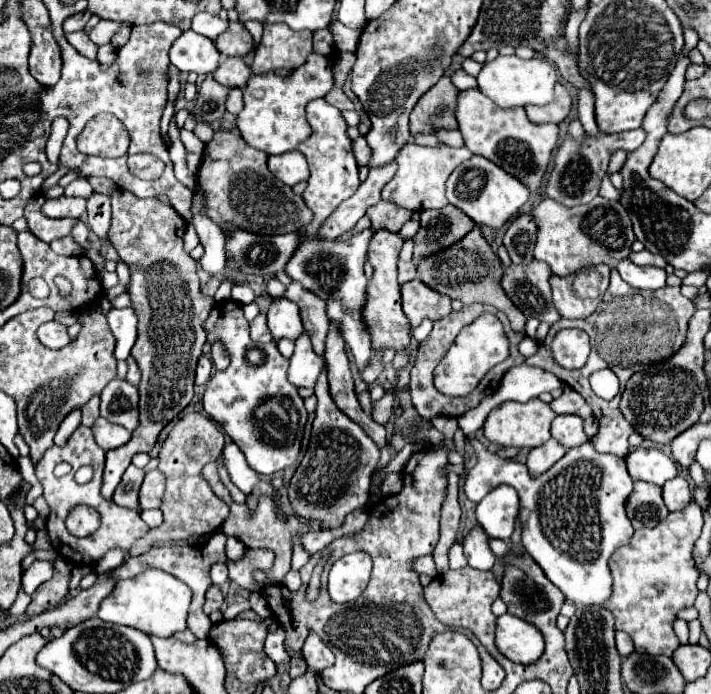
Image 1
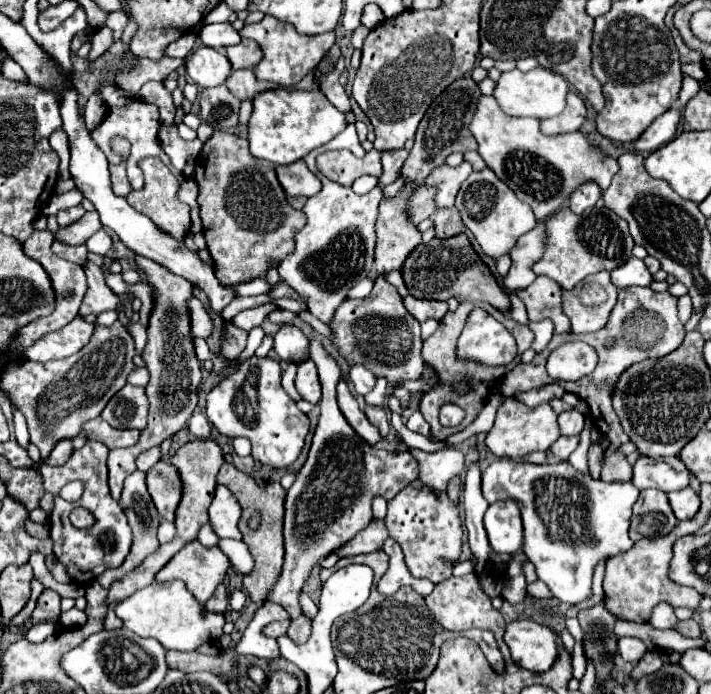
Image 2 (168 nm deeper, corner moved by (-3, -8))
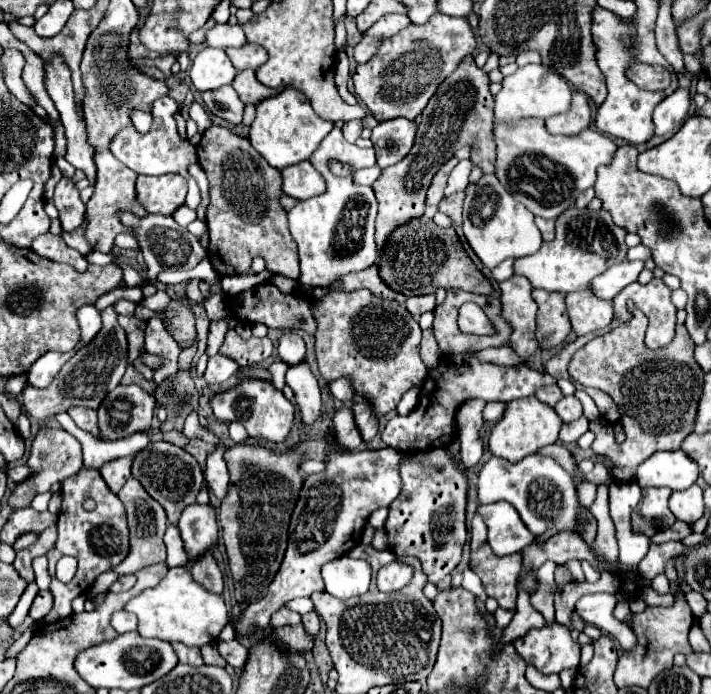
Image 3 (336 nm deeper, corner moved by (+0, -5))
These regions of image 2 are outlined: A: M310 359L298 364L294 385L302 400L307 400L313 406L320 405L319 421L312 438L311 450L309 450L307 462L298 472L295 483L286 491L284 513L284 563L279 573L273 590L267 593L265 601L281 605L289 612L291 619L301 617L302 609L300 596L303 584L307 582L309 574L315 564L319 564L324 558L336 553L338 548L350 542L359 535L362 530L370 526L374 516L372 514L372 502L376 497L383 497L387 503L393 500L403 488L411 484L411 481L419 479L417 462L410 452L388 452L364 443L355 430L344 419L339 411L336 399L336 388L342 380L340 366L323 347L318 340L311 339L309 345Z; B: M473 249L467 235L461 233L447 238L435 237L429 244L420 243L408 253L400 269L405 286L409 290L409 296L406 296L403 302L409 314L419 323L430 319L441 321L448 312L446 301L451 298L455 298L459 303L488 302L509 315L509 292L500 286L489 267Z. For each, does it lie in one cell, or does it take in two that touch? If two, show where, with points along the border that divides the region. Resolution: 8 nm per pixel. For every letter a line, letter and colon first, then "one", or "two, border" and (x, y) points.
A: two, border (310, 358), (315, 364), (321, 386), (321, 397), (318, 403)
B: two, border (409, 295), (427, 298), (445, 301)

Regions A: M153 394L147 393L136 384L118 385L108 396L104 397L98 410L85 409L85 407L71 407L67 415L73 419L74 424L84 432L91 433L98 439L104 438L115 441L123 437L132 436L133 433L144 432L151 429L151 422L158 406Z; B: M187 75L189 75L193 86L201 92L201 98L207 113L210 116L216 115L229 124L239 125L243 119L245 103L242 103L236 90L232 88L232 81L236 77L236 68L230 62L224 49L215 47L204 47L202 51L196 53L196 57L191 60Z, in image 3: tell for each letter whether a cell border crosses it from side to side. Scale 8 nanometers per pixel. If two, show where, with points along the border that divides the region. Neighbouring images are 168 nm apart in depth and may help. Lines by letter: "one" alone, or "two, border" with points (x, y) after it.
A: two, border (97, 410), (97, 425), (102, 437)
B: two, border (231, 84), (223, 84), (217, 88), (201, 92)

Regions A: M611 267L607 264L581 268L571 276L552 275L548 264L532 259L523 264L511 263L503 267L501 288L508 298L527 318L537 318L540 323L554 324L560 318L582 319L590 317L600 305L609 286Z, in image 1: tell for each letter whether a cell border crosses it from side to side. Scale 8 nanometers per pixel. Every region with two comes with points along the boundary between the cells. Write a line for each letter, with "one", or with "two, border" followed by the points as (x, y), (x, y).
A: two, border (551, 274), (548, 282), (552, 294), (552, 302), (561, 317)

